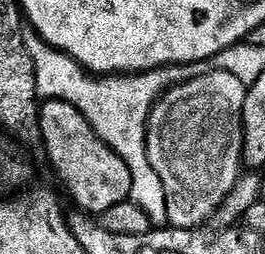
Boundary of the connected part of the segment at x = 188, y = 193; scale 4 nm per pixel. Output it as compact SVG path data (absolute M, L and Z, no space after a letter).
M213 73L173 87L150 110L147 118L148 162L164 189L166 221L176 231L191 232L187 230L201 225L216 213L217 203L211 199L211 193L223 174L227 121L240 98L238 80L229 74Z

